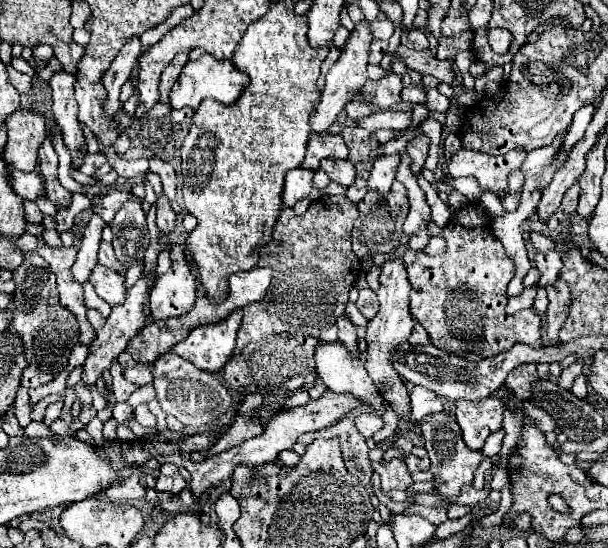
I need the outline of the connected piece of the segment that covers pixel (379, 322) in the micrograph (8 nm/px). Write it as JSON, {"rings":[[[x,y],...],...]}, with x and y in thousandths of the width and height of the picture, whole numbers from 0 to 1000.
{"rings":[[[663,473],[637,476],[637,480],[630,480],[627,491],[630,491],[630,498],[627,498],[627,527],[620,531],[623,549],[627,549],[627,564],[604,593],[600,619],[604,619],[607,637],[604,637],[600,673],[610,684],[610,692],[620,703],[620,710],[627,714],[630,728],[646,743],[646,750],[656,757],[656,765],[663,765],[663,761],[669,761],[676,754],[676,728],[673,728],[673,714],[669,714],[666,695],[646,673],[643,648],[653,637],[656,626],[666,626],[673,619],[676,600],[683,593],[676,575],[673,575],[673,531],[676,531],[676,520],[669,513],[669,495],[666,495],[666,484],[663,484]]]}

